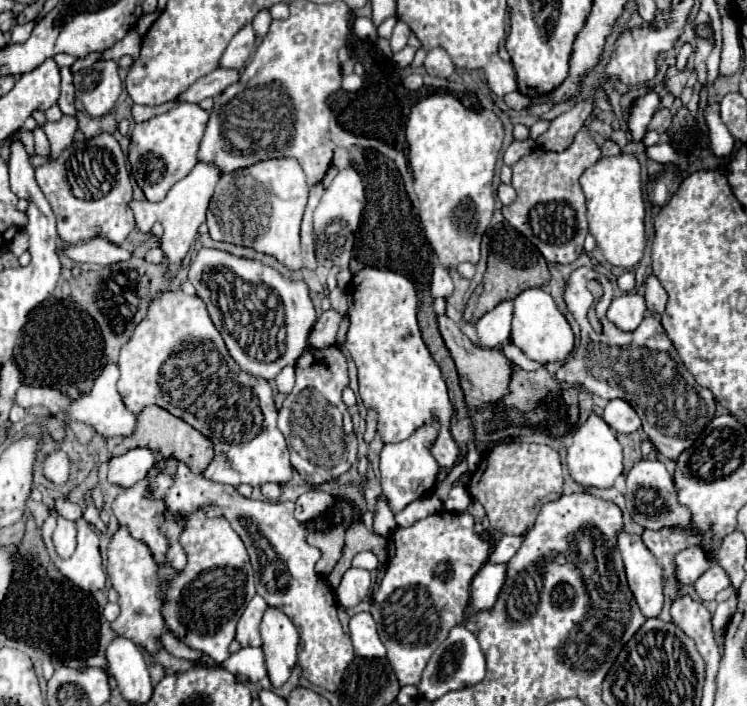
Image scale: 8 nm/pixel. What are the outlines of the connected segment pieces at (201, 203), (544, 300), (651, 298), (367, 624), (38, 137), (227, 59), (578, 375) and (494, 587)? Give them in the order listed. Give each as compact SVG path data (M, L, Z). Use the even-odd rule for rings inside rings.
M198 161L196 167L184 179L180 179L178 183L172 185L172 189L164 201L158 201L158 203L150 203L146 199L144 201L130 201L130 209L134 211L136 225L142 231L148 231L154 225L154 221L160 221L162 225L166 225L168 241L172 245L172 247L168 247L168 273L170 273L170 277L178 271L182 257L188 253L192 241L198 235L198 227L206 221L206 209L208 209L208 203L212 199L212 193L216 189L216 183L220 181L220 177L222 177L222 173L218 171L218 167L214 163Z
M526 289L514 299L514 319L510 341L538 363L564 361L574 349L574 333L566 317L556 307L552 295L542 289Z
M650 275L646 279L646 293L644 293L644 299L646 299L646 307L648 311L652 313L664 313L666 311L666 303L668 303L668 295L664 291L664 287L660 285L660 281Z
M356 613L350 619L350 639L354 645L354 653L360 657L384 657L386 647L382 645L376 623L370 613Z
M36 127L32 133L34 133L34 143L36 143L36 153L38 155L48 155L48 139L46 139L42 127Z
M246 23L236 35L234 39L230 41L226 53L222 55L222 61L220 61L220 67L228 67L228 69L244 69L252 49L254 49L254 43L256 43L256 35L254 35L254 29L252 29L252 23Z
M590 267L576 269L566 281L564 301L572 311L574 319L578 321L582 335L580 345L556 371L556 379L570 385L584 385L584 389L600 395L602 399L622 397L630 401L630 405L634 405L636 413L642 419L642 427L648 439L656 445L656 449L664 457L678 459L678 453L682 453L682 449L688 449L694 443L692 439L696 439L702 429L712 421L716 407L714 395L708 389L700 387L688 373L688 369L682 365L682 359L678 357L672 341L668 339L664 327L656 317L646 317L634 331L620 331L612 321L608 321L606 311L610 307L612 293L612 283L602 273ZM590 279L600 281L604 287L604 295L598 301L596 309L598 319L604 327L602 335L594 333L586 319L588 297L592 297L586 289L586 283Z
M486 563L472 581L474 611L488 611L494 607L502 585L506 583L506 563Z

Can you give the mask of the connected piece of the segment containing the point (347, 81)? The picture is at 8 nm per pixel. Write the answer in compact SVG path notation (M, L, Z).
M352 73L352 75L346 75L344 77L344 81L342 81L342 89L344 91L348 91L348 93L356 93L358 89L362 89L362 77L358 77L356 73Z

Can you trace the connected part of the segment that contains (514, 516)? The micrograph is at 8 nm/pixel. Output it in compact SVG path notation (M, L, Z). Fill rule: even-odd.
M502 443L496 445L478 465L470 479L468 491L472 499L480 501L492 527L500 533L518 535L532 527L538 507L562 495L562 463L558 453L548 445L536 443Z

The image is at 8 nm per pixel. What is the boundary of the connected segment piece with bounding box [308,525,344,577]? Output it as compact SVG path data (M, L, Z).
M334 525L330 527L328 533L310 533L308 543L322 551L322 557L316 563L316 573L326 577L334 569L336 561L340 559L342 545L344 545L344 527Z

